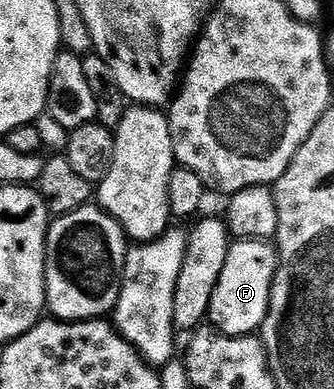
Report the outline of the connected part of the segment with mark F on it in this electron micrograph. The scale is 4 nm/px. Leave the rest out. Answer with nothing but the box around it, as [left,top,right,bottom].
[209,240,278,337]

